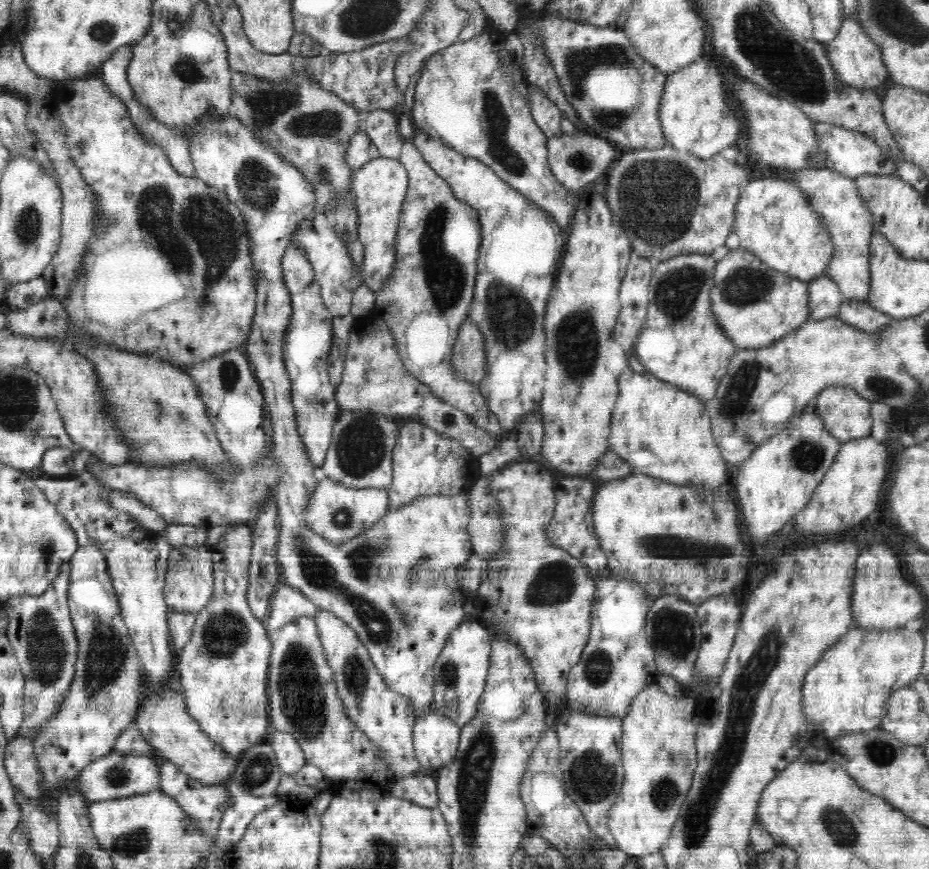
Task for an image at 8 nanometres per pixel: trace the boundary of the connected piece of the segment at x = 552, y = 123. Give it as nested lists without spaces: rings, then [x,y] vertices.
[[[533,83],[527,85],[529,91],[529,105],[531,108],[531,115],[536,125],[544,131],[546,138],[559,137],[560,131],[560,120],[562,113],[538,87]]]

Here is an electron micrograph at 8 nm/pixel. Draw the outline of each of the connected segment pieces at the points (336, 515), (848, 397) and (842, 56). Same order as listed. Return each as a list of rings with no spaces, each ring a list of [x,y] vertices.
[[[319,475],[318,486],[312,494],[312,499],[309,499],[309,506],[304,512],[304,517],[306,517],[306,525],[314,533],[339,545],[370,530],[374,522],[378,522],[380,518],[388,514],[388,510],[390,510],[390,502],[386,489],[361,488],[356,490]]]
[[[828,386],[816,396],[814,409],[824,422],[825,430],[845,443],[871,434],[870,404],[852,389]]]
[[[845,16],[845,20],[838,34],[836,34],[836,38],[833,38],[826,44],[826,50],[837,80],[850,85],[850,87],[860,90],[874,89],[888,78],[886,65],[882,61],[880,45],[870,41],[868,33],[860,27],[856,20],[850,19],[850,17]]]

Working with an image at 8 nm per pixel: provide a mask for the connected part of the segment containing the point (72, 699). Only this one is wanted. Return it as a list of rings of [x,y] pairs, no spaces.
[[[92,545],[79,546],[69,563],[71,578],[68,606],[79,643],[78,656],[74,664],[74,678],[68,694],[64,696],[60,710],[31,739],[38,767],[42,769],[42,777],[44,777],[42,796],[48,794],[50,790],[58,790],[62,783],[74,780],[85,766],[112,751],[120,733],[136,718],[138,706],[143,699],[143,689],[140,687],[145,681],[143,664],[122,618],[118,597],[112,586],[112,579],[108,575],[104,553]]]

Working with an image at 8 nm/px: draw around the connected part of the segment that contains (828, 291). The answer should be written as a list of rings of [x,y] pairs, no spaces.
[[[822,275],[809,281],[808,284],[808,319],[820,320],[826,317],[834,317],[845,303],[838,285],[832,282],[830,277]]]

